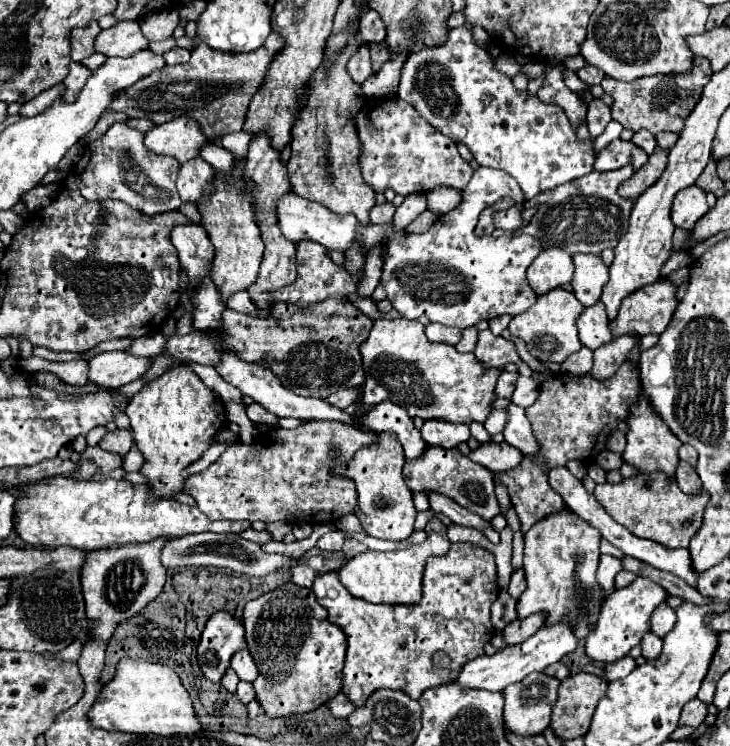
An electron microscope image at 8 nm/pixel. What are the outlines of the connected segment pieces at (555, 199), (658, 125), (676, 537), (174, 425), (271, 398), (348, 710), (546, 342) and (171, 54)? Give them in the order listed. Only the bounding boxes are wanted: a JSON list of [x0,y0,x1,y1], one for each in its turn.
[[515,165,635,255],[601,57,713,135],[595,473,707,549],[127,367,227,499],[215,351,351,425],[327,693,355,719],[509,289,583,365],[163,47,189,65]]

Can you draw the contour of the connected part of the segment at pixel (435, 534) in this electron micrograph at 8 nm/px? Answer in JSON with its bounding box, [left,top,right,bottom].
[339,517,449,603]

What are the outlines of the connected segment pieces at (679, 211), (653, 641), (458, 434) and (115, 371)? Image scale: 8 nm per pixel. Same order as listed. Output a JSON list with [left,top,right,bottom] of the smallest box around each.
[[671,185,709,231],[641,631,661,659],[421,421,471,449],[89,351,151,389]]

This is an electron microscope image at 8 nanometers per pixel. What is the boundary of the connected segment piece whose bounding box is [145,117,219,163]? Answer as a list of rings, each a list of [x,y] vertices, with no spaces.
[[[177,117],[175,121],[157,125],[145,133],[145,145],[151,151],[175,157],[179,163],[199,157],[199,149],[203,149],[207,143],[219,145],[219,139],[207,139],[199,123],[191,117]]]

